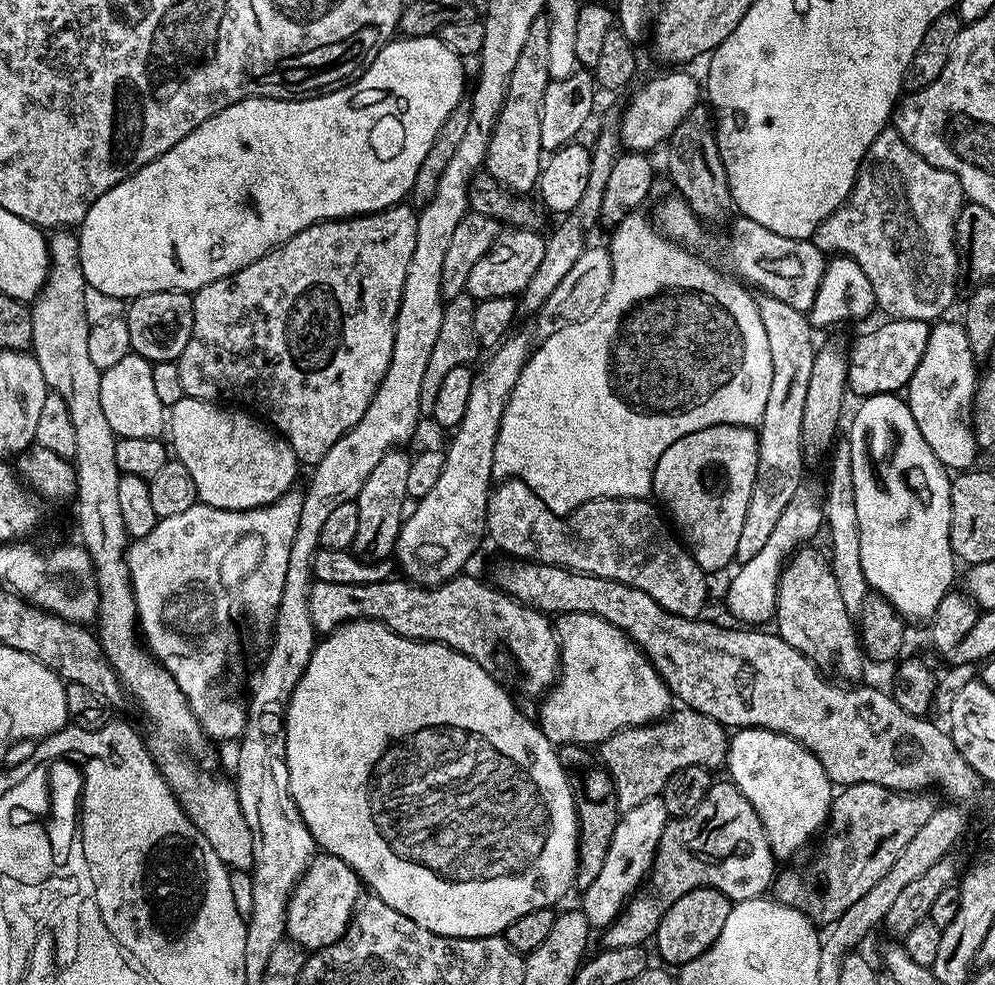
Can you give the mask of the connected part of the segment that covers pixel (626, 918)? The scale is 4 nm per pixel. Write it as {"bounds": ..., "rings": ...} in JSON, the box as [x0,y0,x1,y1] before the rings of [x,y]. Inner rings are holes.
{"bounds":[602,782,778,948],"rings":[[[713,782],[706,798],[683,818],[669,819],[662,830],[662,838],[656,847],[656,856],[652,859],[652,870],[648,873],[643,884],[628,897],[623,912],[607,928],[603,929],[602,942],[604,948],[617,948],[618,946],[644,946],[655,937],[658,922],[682,894],[695,888],[713,888],[726,894],[733,902],[741,900],[754,900],[765,895],[764,892],[773,887],[774,877],[778,872],[778,861],[772,854],[772,847],[766,838],[766,830],[750,802],[731,782]]]}

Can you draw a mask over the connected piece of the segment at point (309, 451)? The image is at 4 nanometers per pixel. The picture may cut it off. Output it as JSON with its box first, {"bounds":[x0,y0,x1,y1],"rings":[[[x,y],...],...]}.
{"bounds":[175,202,418,466],"rings":[[[401,202],[381,212],[371,212],[368,216],[347,216],[344,220],[323,220],[314,226],[306,226],[294,238],[290,238],[277,248],[272,248],[258,262],[250,262],[242,270],[230,274],[226,278],[218,278],[206,286],[202,286],[192,296],[194,310],[194,326],[190,334],[190,342],[186,342],[186,350],[182,350],[180,359],[175,361],[178,375],[182,377],[182,390],[185,396],[227,402],[232,406],[243,406],[251,410],[257,417],[263,418],[284,441],[291,446],[301,465],[314,466],[362,418],[366,406],[370,404],[377,386],[390,364],[390,354],[394,350],[394,326],[398,306],[402,298],[402,286],[406,282],[406,270],[410,270],[410,258],[414,254],[414,242],[418,238],[417,209]]]}

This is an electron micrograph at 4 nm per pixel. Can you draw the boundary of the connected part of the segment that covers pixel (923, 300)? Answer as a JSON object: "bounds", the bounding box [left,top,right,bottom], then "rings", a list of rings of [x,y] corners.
{"bounds":[814,126,965,322],"rings":[[[889,126],[881,130],[870,150],[866,150],[846,202],[816,227],[814,243],[825,254],[841,252],[844,255],[841,257],[862,266],[862,274],[870,278],[874,298],[885,317],[936,322],[947,313],[944,311],[958,293],[960,257],[956,250],[956,219],[965,202],[964,191],[954,173],[926,162],[896,133],[895,127]]]}

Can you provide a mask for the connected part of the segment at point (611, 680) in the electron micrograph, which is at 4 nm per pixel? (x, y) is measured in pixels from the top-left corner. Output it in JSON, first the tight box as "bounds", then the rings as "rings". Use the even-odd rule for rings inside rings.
{"bounds":[538,612,674,746],"rings":[[[562,612],[555,617],[554,627],[560,642],[560,674],[539,701],[538,717],[538,727],[553,746],[599,746],[624,728],[651,724],[669,715],[674,697],[668,684],[618,626],[594,614]]]}

